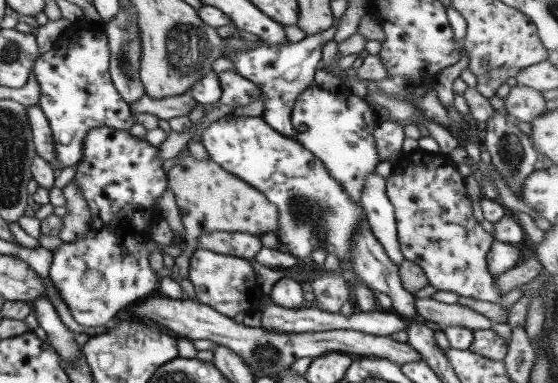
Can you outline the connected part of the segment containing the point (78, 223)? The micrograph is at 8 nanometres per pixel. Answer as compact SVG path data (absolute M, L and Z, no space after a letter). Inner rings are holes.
M71 182L63 188L65 195L65 208L67 215L62 218L62 228L58 237L65 242L74 242L77 238L82 238L90 230L91 216L87 204L83 199L79 188Z

